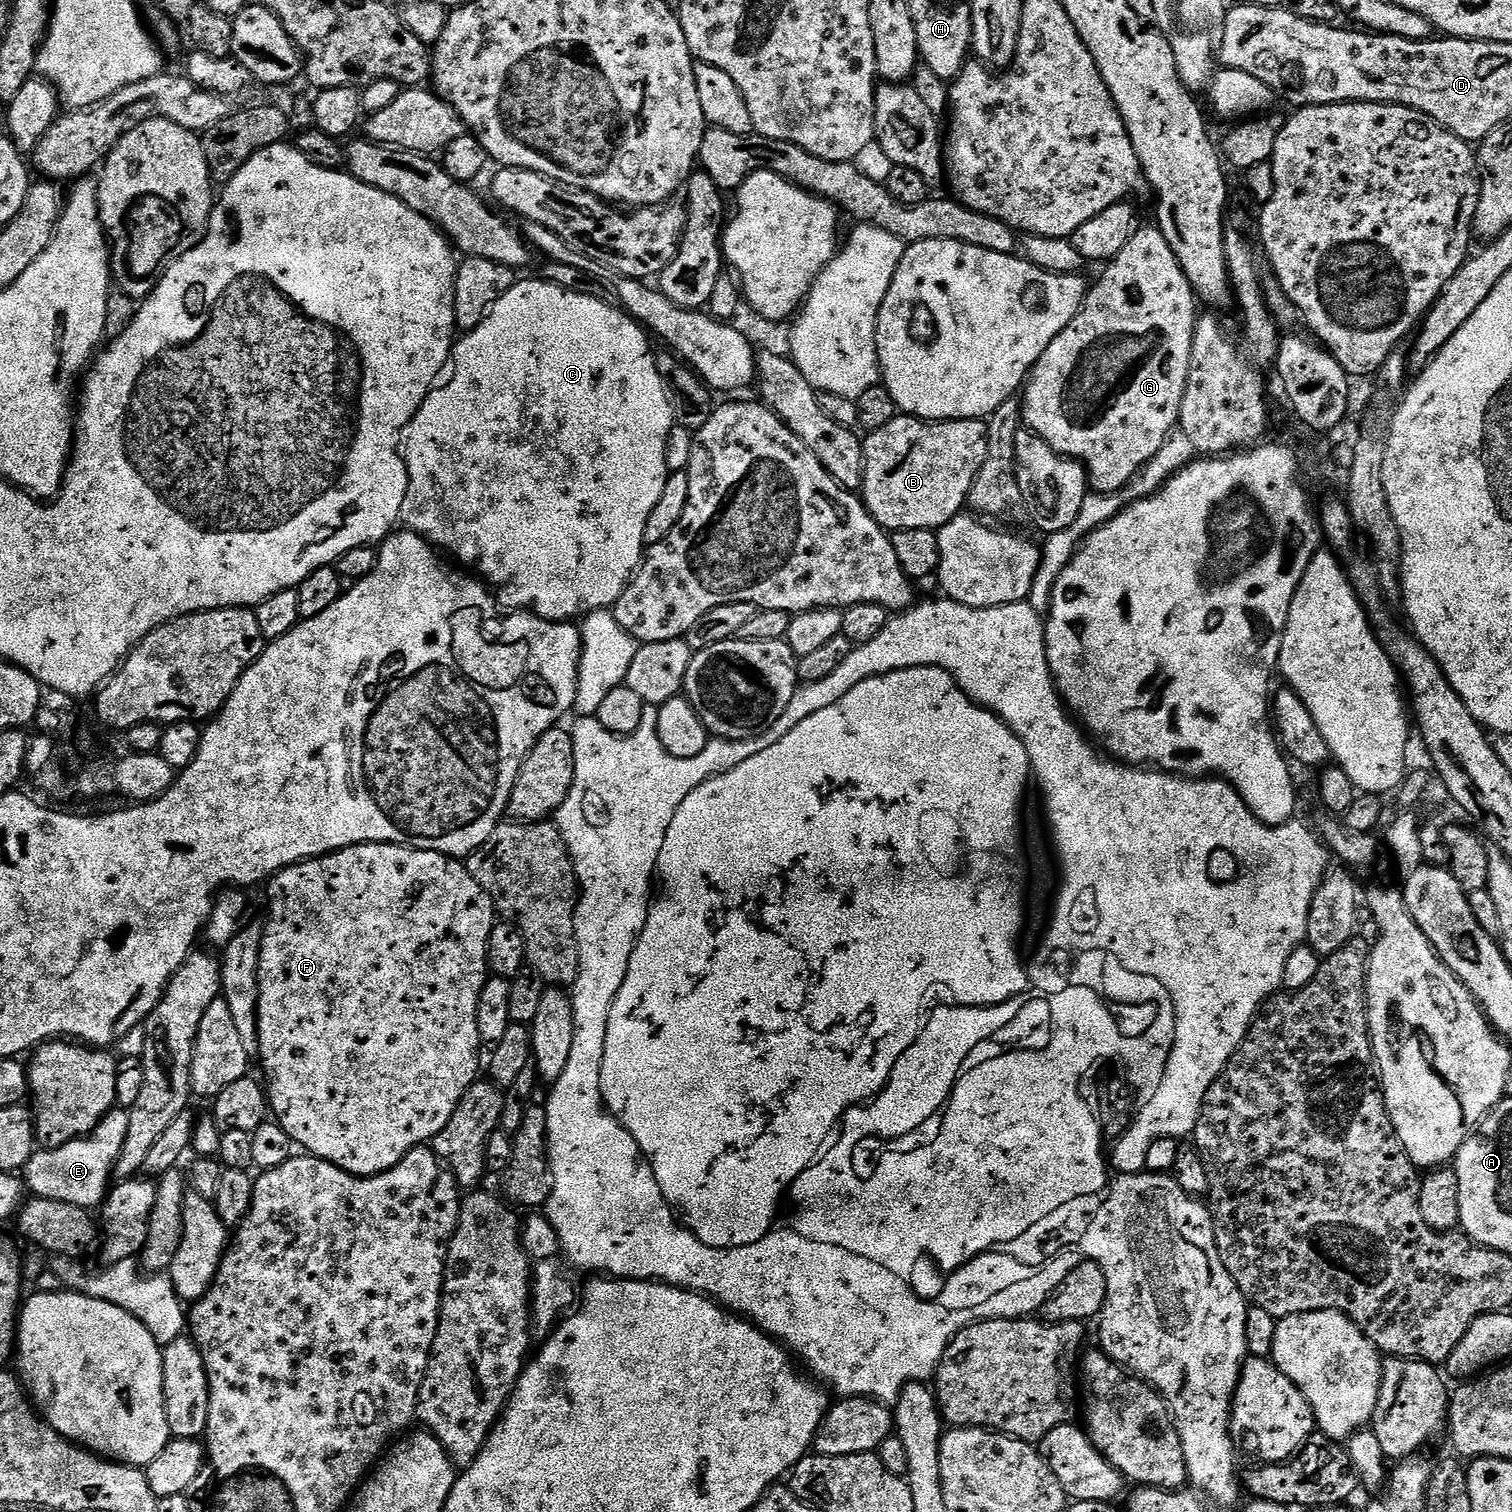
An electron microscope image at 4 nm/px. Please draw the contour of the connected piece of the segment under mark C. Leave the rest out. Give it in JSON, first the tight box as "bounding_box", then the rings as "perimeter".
{"bounding_box":[400,278,674,622],"perimeter":[[[537,278],[537,280],[521,279],[510,290],[506,290],[506,294],[502,294],[502,298],[498,298],[496,305],[489,310],[488,316],[477,328],[467,329],[455,341],[450,361],[450,373],[452,372],[452,377],[448,381],[445,379],[443,383],[428,393],[428,397],[422,402],[418,414],[414,414],[414,418],[408,422],[402,433],[402,451],[404,461],[408,467],[408,485],[406,486],[406,498],[402,498],[400,524],[407,531],[417,532],[419,536],[423,536],[429,544],[443,550],[449,557],[452,555],[453,558],[451,557],[451,559],[453,561],[461,560],[465,564],[465,566],[463,565],[465,569],[475,570],[479,573],[490,585],[491,591],[494,593],[497,601],[503,607],[505,604],[505,609],[533,612],[533,614],[541,616],[544,620],[572,622],[577,618],[587,616],[590,612],[597,612],[603,608],[611,609],[615,605],[616,600],[622,594],[622,590],[626,590],[626,586],[631,582],[632,577],[636,575],[636,569],[642,563],[642,557],[646,551],[644,542],[646,518],[650,518],[650,510],[654,510],[658,498],[662,498],[662,486],[666,486],[670,475],[670,467],[668,468],[668,435],[671,434],[672,428],[674,429],[672,403],[668,397],[668,387],[662,382],[662,374],[658,374],[656,352],[654,351],[654,347],[652,348],[653,341],[650,339],[649,333],[641,325],[637,324],[627,312],[616,306],[611,308],[610,305],[611,303],[608,300],[599,300],[591,295],[587,296],[586,294],[572,292],[568,288],[559,288],[557,284],[550,284],[543,278]]]}

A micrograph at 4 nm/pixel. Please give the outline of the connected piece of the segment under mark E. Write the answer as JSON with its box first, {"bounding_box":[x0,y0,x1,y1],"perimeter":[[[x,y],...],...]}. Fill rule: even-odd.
{"bounding_box":[22,1106,130,1210],"perimeter":[[[116,1106],[105,1114],[89,1136],[66,1142],[66,1146],[36,1150],[22,1169],[27,1191],[32,1196],[54,1198],[54,1202],[70,1202],[89,1210],[99,1209],[104,1197],[109,1195],[118,1154],[122,1154],[122,1146],[126,1142],[126,1130],[130,1130],[128,1113],[123,1107]]]}

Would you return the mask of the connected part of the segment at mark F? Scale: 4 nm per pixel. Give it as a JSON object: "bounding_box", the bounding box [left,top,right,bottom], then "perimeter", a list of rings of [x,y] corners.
{"bounding_box":[258,844,498,1176],"perimeter":[[[351,844],[348,848],[339,848],[337,852],[328,852],[325,856],[313,856],[310,860],[301,860],[298,864],[291,864],[283,868],[275,876],[271,877],[268,888],[268,924],[263,925],[264,937],[262,938],[262,954],[260,955],[260,969],[258,970],[258,982],[260,983],[260,997],[258,998],[258,1053],[264,1059],[264,1076],[266,1081],[266,1095],[270,1105],[271,1115],[275,1123],[281,1124],[290,1134],[293,1145],[300,1144],[305,1153],[318,1157],[319,1160],[330,1162],[342,1170],[346,1170],[355,1176],[377,1176],[379,1172],[385,1172],[394,1167],[407,1152],[413,1152],[415,1148],[432,1142],[440,1133],[455,1107],[462,1102],[463,1095],[473,1083],[478,1080],[476,1071],[481,1071],[482,1056],[480,1050],[482,1043],[478,1030],[478,1002],[482,994],[483,986],[489,980],[488,970],[488,943],[492,927],[498,922],[496,905],[493,904],[490,894],[478,886],[478,882],[469,874],[467,867],[459,859],[443,856],[437,852],[427,852],[421,848],[409,848],[406,844]]]}

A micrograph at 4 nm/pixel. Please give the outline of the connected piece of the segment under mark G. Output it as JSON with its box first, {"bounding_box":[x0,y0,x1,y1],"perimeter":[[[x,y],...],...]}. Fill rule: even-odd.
{"bounding_box":[1022,227,1198,492],"perimeter":[[[1137,227],[1134,238],[1130,238],[1130,242],[1126,242],[1126,246],[1122,250],[1122,254],[1118,254],[1107,265],[1108,268],[1100,276],[1100,281],[1096,285],[1087,289],[1084,297],[1084,305],[1078,310],[1078,314],[1066,326],[1066,330],[1062,330],[1062,334],[1058,334],[1058,338],[1054,338],[1054,342],[1050,342],[1050,346],[1046,346],[1046,354],[1042,354],[1042,358],[1038,358],[1036,365],[1032,367],[1028,373],[1027,381],[1022,389],[1022,424],[1027,431],[1038,434],[1038,438],[1042,438],[1042,442],[1046,442],[1060,456],[1067,456],[1070,460],[1079,460],[1084,468],[1088,471],[1089,485],[1098,492],[1117,492],[1122,486],[1126,486],[1130,482],[1130,478],[1134,478],[1138,474],[1138,470],[1144,468],[1146,462],[1150,462],[1150,458],[1154,458],[1154,454],[1158,454],[1158,450],[1162,450],[1162,446],[1168,440],[1173,432],[1177,431],[1180,423],[1180,411],[1182,410],[1182,400],[1186,394],[1186,382],[1190,374],[1190,356],[1192,354],[1192,343],[1194,342],[1194,332],[1196,330],[1196,321],[1198,319],[1198,311],[1196,312],[1196,304],[1198,305],[1198,297],[1192,290],[1192,283],[1186,278],[1186,274],[1182,270],[1182,266],[1178,262],[1178,258],[1174,254],[1174,250],[1170,250],[1170,242],[1166,242],[1166,238],[1160,233],[1159,227],[1152,228]]]}

